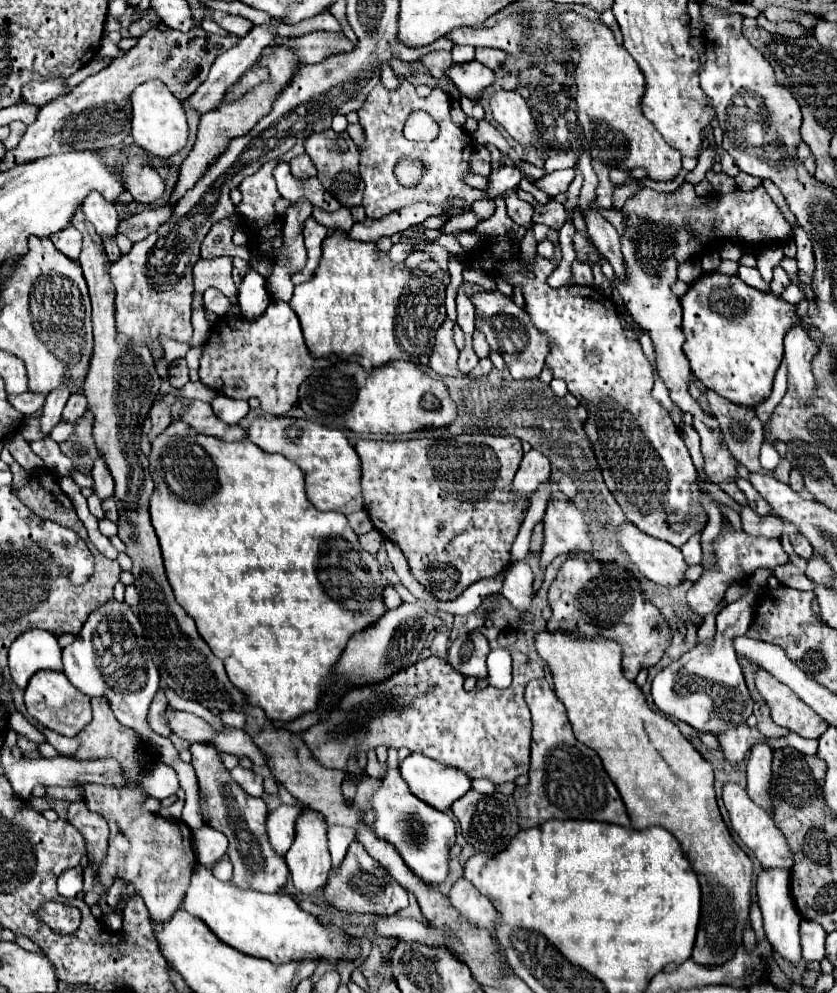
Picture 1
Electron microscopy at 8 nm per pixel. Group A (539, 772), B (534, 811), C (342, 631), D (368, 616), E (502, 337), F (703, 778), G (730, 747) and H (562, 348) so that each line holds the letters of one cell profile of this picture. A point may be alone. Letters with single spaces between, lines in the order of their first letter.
A B
C D
E
F
G
H

